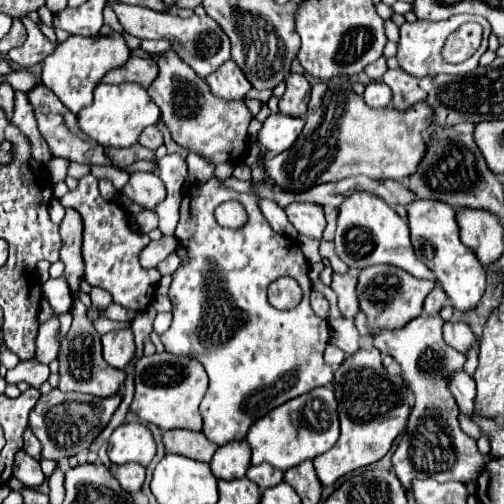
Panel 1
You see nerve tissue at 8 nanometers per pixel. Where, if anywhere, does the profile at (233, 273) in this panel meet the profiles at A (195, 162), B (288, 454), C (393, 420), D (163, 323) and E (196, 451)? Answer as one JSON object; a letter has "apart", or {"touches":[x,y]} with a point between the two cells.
{"A":{"touches":[203,182]},"B":{"touches":[278,407]},"C":{"touches":[333,378]},"D":{"touches":[170,325]},"E":{"touches":[209,439]}}

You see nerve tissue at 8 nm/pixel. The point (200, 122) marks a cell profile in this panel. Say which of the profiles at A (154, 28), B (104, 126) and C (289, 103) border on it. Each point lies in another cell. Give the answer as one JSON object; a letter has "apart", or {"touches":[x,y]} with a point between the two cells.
{"A":{"touches":[187,64]},"B":{"touches":[154,102]},"C":"apart"}

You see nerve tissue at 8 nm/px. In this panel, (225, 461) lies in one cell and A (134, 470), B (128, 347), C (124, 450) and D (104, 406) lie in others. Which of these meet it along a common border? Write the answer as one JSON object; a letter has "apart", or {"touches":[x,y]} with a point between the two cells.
{"A":"apart","B":"apart","C":"apart","D":"apart"}

